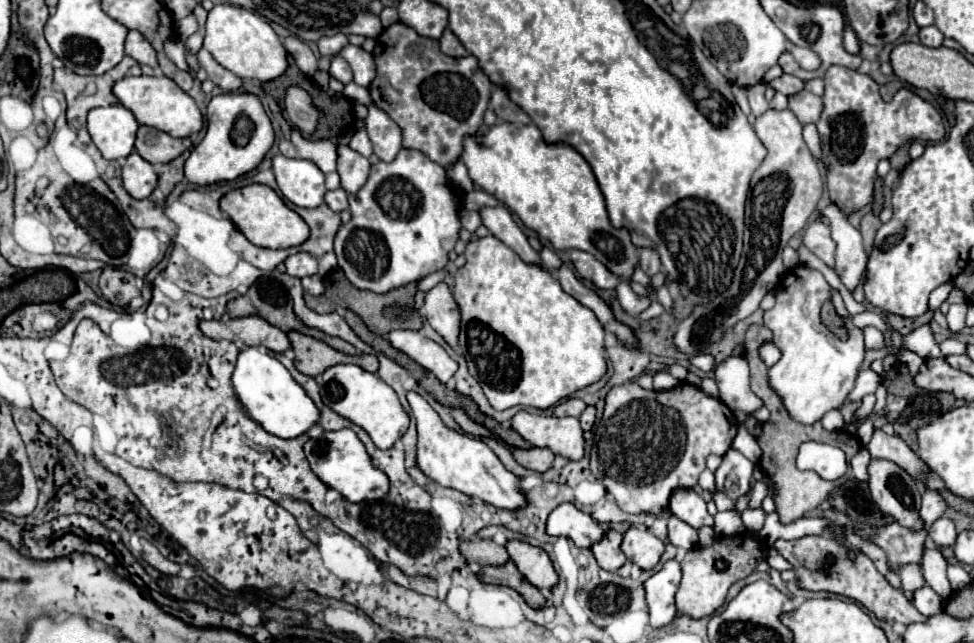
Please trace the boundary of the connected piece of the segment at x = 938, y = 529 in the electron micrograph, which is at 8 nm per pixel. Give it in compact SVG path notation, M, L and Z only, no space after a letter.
M938 518L932 526L930 526L930 530L928 530L928 536L934 540L934 544L936 546L954 546L956 544L956 536L958 536L958 532L956 532L956 526L954 526L954 522L950 520L950 518Z

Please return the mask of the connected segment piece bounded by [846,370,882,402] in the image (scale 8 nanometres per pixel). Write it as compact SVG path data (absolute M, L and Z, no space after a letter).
M862 370L862 372L858 374L858 378L856 378L856 384L854 384L852 392L846 396L846 402L860 402L866 394L876 392L880 380L882 380L882 378L880 378L876 372L872 372L872 370Z

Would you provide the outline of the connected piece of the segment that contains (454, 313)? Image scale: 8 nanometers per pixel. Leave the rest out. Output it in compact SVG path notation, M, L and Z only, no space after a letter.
M438 282L432 290L426 292L422 312L424 312L426 320L430 322L430 326L432 326L452 348L456 348L456 340L458 340L458 306L454 306L454 298L452 298L452 292L450 292L450 288L446 286L446 282Z

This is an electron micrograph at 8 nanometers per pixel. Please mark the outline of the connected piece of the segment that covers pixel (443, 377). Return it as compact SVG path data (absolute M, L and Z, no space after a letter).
M392 330L388 338L390 338L394 348L408 354L412 360L416 360L422 368L430 370L444 384L458 370L458 362L452 360L440 344L426 338L424 332L420 332L420 330L418 332L414 332L414 330Z

